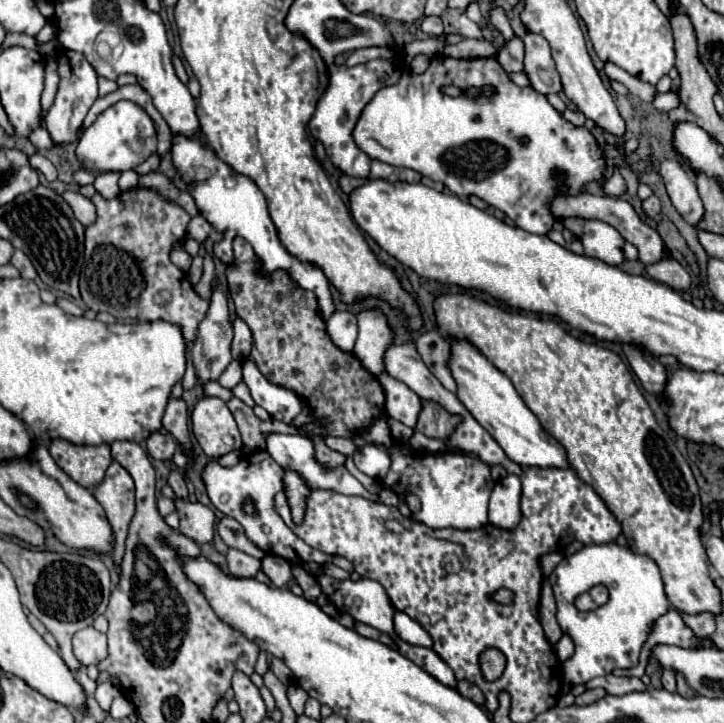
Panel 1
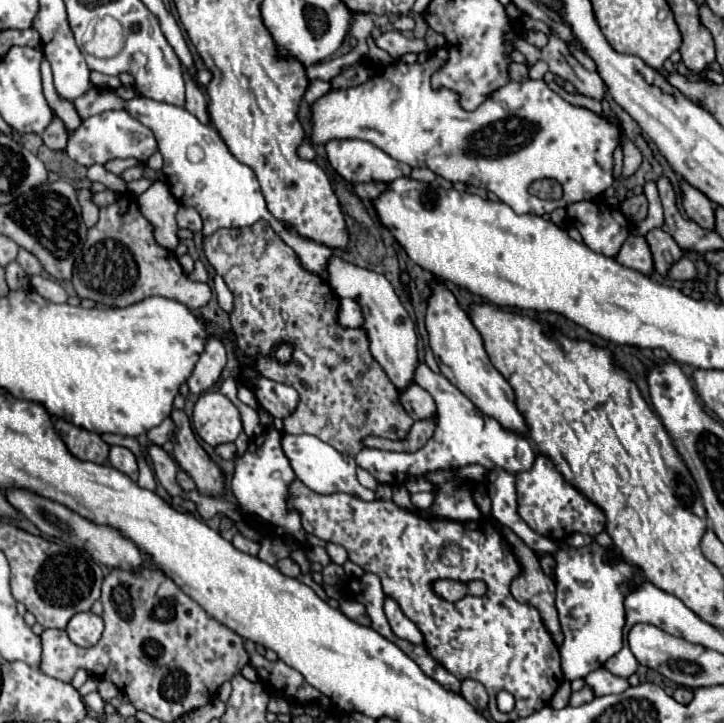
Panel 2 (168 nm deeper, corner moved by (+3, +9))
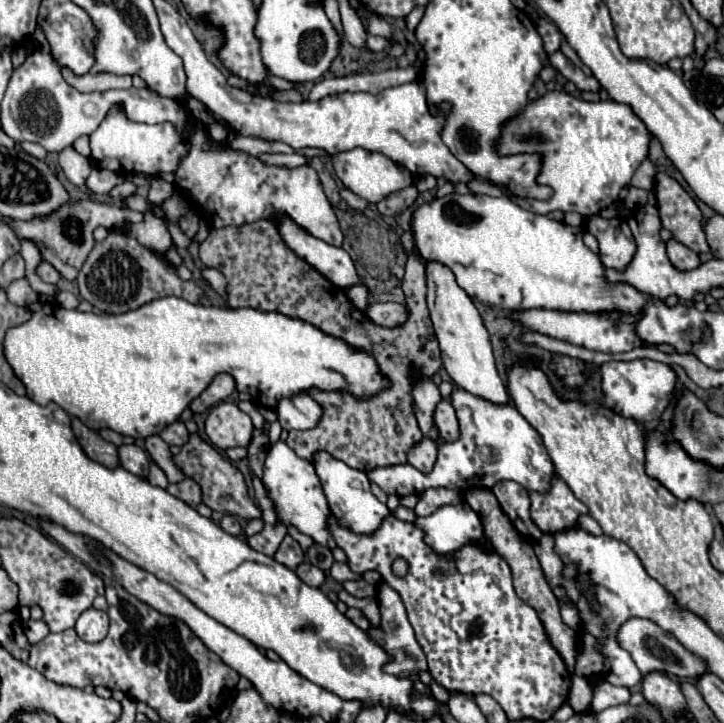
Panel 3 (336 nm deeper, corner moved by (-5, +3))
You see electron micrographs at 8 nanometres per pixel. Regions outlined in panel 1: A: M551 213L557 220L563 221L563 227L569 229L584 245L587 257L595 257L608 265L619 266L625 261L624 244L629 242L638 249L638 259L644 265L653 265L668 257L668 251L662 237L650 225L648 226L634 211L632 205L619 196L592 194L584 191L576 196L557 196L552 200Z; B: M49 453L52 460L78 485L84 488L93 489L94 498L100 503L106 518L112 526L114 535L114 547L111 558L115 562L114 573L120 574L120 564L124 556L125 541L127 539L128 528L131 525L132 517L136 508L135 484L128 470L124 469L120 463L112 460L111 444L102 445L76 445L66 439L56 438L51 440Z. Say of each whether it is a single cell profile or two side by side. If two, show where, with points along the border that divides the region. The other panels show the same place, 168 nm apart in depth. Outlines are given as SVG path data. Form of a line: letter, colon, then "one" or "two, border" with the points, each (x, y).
A: two, border (562, 220), (569, 217), (603, 220), (611, 224), (626, 242)
B: two, border (112, 460), (105, 470), (103, 478), (93, 489)

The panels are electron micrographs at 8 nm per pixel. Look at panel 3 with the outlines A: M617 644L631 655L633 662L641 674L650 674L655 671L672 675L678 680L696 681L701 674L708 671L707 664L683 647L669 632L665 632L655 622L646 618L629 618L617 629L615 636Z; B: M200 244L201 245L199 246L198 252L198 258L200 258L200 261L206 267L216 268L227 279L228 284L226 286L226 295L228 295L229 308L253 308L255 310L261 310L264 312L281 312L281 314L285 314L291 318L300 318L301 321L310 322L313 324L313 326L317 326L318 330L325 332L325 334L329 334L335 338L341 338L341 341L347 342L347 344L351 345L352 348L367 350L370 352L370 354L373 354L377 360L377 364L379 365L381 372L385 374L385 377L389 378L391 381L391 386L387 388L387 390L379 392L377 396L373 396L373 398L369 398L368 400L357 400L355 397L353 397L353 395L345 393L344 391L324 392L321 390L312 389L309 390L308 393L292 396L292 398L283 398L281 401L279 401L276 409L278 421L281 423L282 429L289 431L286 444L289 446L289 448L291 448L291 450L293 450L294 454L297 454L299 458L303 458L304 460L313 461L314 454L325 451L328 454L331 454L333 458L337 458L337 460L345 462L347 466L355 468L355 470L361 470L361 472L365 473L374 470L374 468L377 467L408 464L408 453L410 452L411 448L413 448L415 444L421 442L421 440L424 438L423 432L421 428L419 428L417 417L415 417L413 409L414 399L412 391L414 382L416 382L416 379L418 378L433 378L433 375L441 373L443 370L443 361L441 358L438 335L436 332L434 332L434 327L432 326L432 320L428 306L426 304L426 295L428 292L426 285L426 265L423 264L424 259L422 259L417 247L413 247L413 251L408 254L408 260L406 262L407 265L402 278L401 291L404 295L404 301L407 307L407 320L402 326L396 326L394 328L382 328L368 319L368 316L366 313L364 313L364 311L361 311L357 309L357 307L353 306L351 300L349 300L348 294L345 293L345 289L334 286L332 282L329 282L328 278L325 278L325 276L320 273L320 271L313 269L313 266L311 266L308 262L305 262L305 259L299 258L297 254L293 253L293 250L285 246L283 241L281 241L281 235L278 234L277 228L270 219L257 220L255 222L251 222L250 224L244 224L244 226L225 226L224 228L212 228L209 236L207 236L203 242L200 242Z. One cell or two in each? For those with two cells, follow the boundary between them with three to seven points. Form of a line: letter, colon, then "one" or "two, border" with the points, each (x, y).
A: one
B: two, border (307, 393), (319, 404), (322, 410), (320, 420), (312, 428), (289, 431)

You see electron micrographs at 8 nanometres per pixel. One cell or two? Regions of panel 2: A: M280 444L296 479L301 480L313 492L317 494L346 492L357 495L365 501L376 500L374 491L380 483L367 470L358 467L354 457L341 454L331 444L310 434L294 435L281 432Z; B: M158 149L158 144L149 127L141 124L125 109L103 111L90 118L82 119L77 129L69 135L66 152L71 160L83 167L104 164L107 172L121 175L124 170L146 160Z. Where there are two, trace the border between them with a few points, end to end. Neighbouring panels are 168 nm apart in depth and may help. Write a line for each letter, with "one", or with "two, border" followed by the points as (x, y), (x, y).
A: two, border (358, 467), (355, 470), (358, 481), (373, 491)
B: two, border (139, 162), (134, 157), (124, 157), (109, 159), (104, 165)

